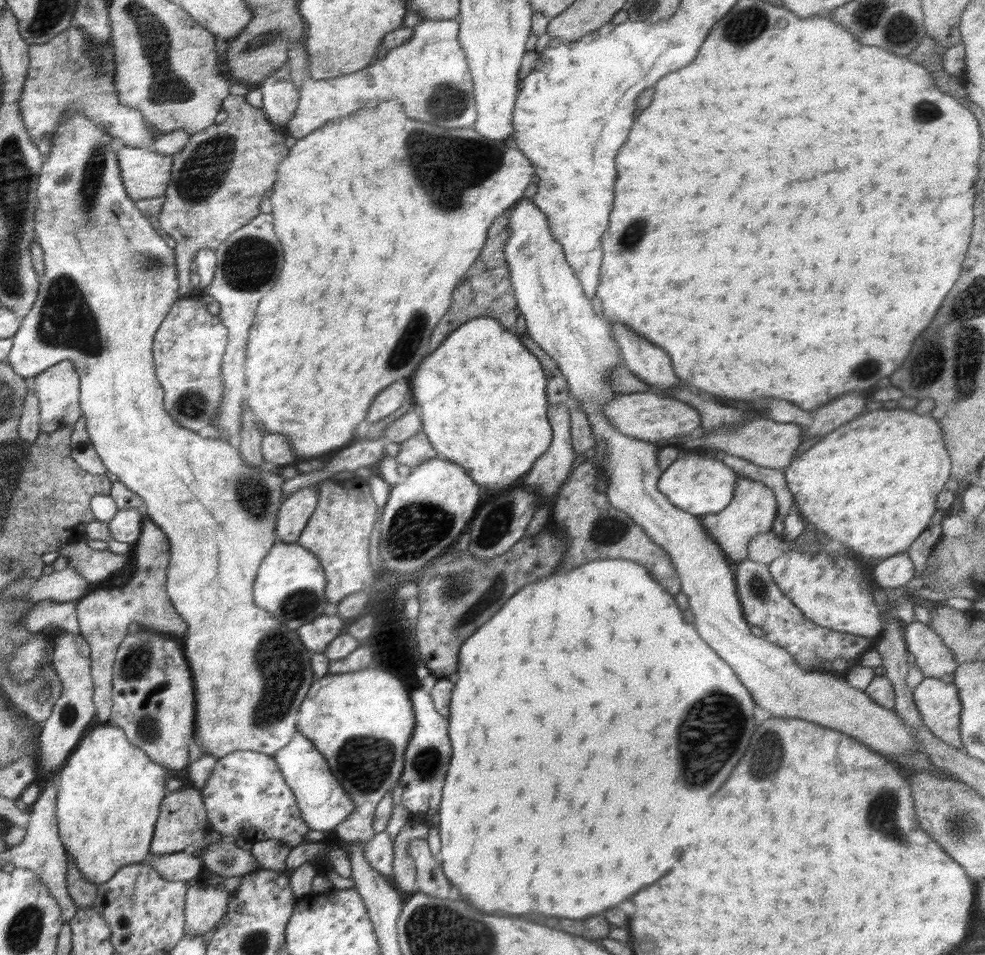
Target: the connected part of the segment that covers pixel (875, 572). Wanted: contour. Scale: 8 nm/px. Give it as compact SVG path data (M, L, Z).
M900 553L880 561L870 568L875 586L890 590L904 586L914 576L914 566L907 553Z

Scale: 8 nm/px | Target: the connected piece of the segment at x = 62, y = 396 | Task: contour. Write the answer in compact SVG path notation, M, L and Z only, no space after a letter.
M62 361L29 380L39 398L39 421L42 432L54 432L79 420L78 372L72 361Z

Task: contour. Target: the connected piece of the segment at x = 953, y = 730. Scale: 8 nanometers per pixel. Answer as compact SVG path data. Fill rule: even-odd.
M924 677L913 688L913 699L926 728L942 742L962 749L959 727L962 709L955 684Z

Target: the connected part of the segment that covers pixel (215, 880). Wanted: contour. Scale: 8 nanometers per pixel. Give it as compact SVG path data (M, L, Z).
M211 871L185 894L185 934L204 935L226 914L232 892L222 884L225 878Z

